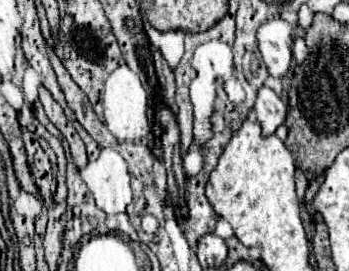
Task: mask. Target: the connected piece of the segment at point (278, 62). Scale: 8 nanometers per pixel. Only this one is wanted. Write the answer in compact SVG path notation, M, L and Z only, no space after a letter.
M268 18L256 32L258 50L270 76L282 78L292 60L292 32L294 26L282 18Z

